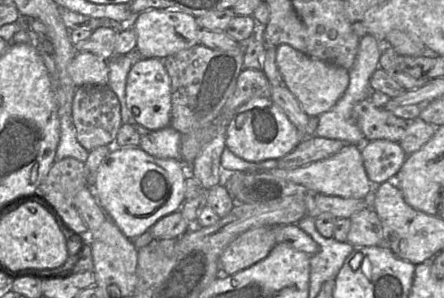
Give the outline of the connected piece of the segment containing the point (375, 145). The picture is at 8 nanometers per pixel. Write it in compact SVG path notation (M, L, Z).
M386 139L366 141L361 149L363 165L373 185L394 181L407 155L400 144Z

